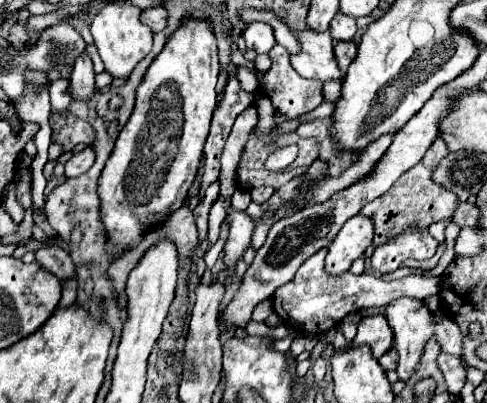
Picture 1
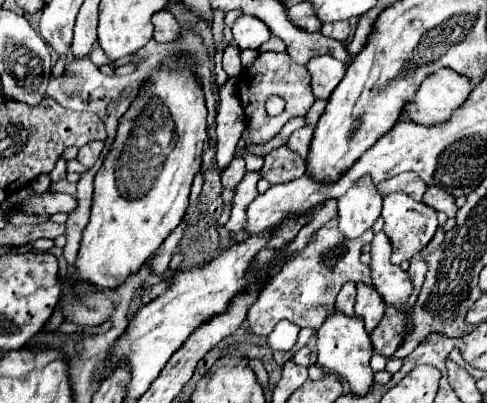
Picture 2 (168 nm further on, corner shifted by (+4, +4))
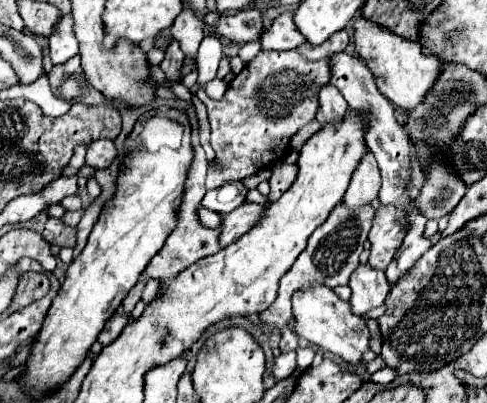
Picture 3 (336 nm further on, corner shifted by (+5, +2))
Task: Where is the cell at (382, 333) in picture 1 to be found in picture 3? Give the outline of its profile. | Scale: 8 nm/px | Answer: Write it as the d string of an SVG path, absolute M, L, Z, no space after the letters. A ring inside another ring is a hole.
M359 265L355 273L351 275L349 287L353 291L351 295L351 307L355 315L365 315L373 307L381 307L387 293L391 291L391 285L383 271L375 271L369 265Z

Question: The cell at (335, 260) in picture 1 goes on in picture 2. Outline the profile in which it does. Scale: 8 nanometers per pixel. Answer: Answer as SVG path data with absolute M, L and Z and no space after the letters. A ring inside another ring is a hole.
M370 175L360 177L354 187L350 187L342 197L338 197L338 215L340 215L340 233L346 239L360 237L382 211L382 193L378 185L372 183Z

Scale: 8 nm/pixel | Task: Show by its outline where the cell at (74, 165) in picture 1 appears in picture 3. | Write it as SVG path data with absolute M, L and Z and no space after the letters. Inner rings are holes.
M97 139L91 145L87 145L87 155L85 155L85 163L93 169L105 169L109 167L109 163L117 157L115 145L109 139Z

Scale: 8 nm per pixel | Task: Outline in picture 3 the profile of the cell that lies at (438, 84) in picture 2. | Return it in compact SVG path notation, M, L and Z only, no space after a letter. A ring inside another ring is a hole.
M359 15L353 27L355 27L355 49L359 57L365 59L369 69L373 71L379 91L403 111L415 109L427 97L427 93L435 87L435 81L439 79L439 69L443 63L433 55L423 55L423 51L415 41L407 41L371 21L363 21Z

